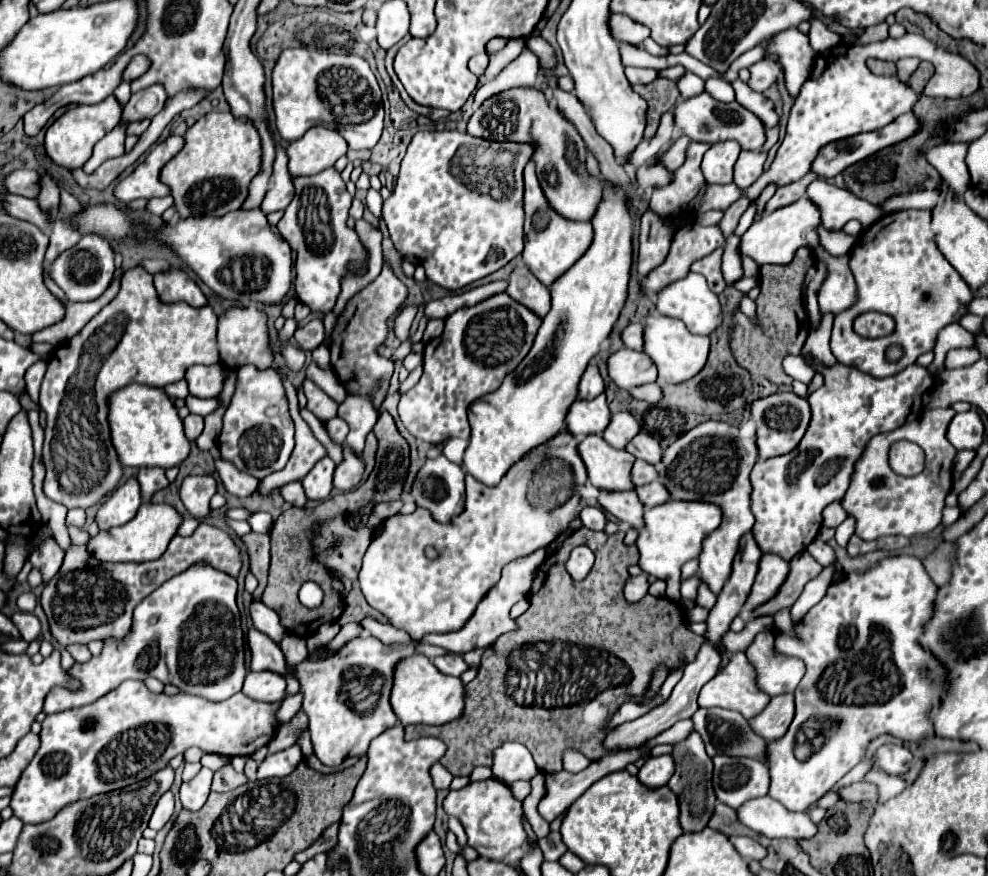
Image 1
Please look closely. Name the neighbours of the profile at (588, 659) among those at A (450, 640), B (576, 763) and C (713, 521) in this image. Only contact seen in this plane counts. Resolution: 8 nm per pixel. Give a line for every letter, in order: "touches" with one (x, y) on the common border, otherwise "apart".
A: touches (533, 576)
B: touches (574, 749)
C: touches (639, 554)

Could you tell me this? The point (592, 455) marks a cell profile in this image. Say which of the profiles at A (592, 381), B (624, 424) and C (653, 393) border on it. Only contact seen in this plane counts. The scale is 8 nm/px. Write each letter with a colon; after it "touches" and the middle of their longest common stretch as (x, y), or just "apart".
A: apart
B: touches (610, 445)
C: apart

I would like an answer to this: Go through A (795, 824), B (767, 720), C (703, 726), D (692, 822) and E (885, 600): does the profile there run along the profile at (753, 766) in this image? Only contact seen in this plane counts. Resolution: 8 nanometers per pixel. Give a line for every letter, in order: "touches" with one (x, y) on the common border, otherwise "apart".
A: touches (751, 799)
B: apart
C: touches (740, 756)
D: touches (711, 781)
E: touches (769, 778)

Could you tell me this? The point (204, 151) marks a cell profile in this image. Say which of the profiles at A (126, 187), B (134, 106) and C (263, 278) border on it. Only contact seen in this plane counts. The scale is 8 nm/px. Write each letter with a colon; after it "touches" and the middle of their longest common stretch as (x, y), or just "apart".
A: touches (166, 163)
B: apart
C: touches (209, 216)

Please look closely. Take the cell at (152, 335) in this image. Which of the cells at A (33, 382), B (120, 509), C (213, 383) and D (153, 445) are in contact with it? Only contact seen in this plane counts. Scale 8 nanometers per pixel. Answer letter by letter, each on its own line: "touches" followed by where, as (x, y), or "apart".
A: touches (41, 382)
B: touches (113, 492)
C: touches (199, 364)
D: touches (108, 414)

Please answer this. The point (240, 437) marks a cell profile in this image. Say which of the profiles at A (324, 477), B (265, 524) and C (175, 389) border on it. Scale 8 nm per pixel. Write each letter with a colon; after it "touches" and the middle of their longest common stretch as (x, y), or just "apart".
A: apart
B: apart
C: apart

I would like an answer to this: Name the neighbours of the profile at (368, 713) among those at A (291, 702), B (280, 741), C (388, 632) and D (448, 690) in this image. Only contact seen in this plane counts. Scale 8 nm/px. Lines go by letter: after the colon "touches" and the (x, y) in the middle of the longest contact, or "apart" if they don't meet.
A: touches (302, 698)
B: touches (307, 718)
C: touches (386, 643)
D: touches (393, 684)

